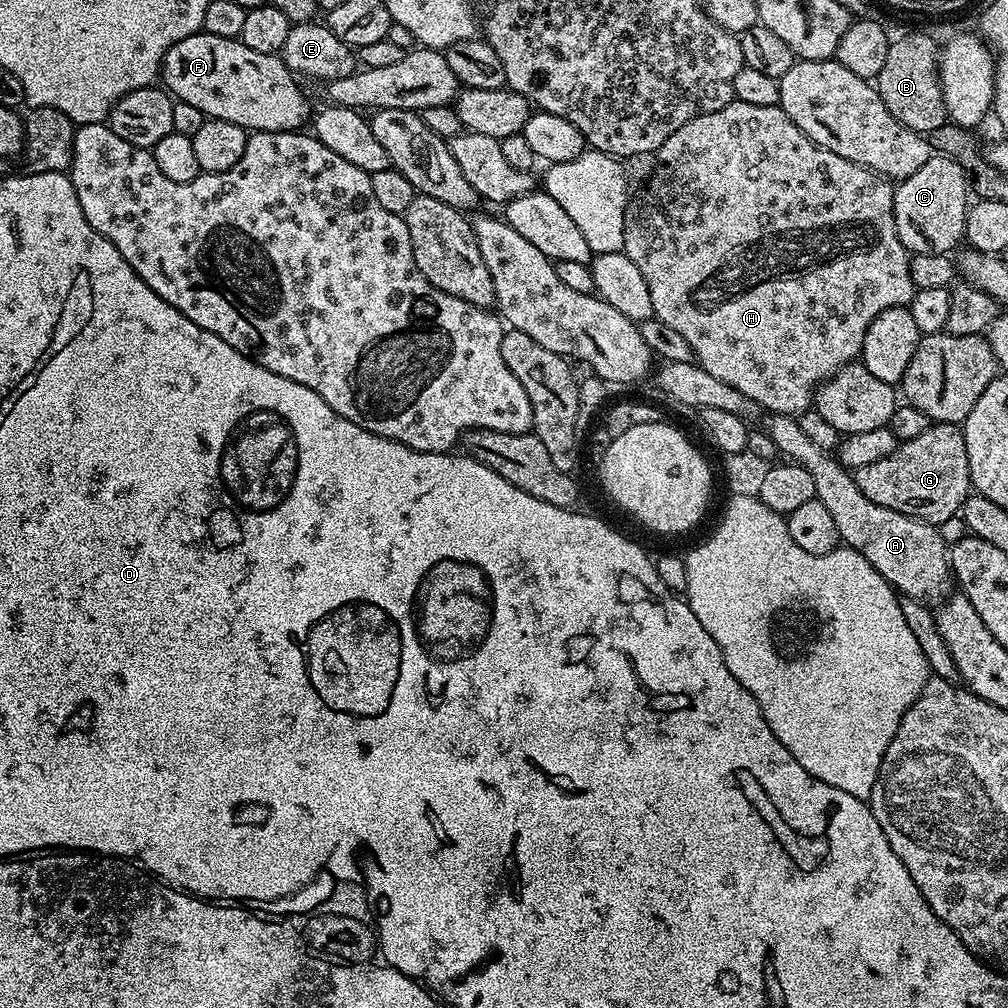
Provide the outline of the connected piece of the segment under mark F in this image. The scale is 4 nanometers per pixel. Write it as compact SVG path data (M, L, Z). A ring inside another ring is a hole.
M203 30L190 38L182 38L182 42L174 42L164 56L162 84L176 100L190 102L190 106L202 110L205 117L234 122L234 126L242 126L249 133L299 132L309 123L308 100L296 83L297 77L284 65L279 55L258 54L258 50L250 50L250 46L238 38L218 38L218 34Z

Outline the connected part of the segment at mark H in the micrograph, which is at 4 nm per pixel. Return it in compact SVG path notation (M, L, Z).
M733 99L731 104L722 106L722 110L714 110L701 116L695 116L690 118L690 122L686 122L686 126L678 126L678 130L674 130L674 134L670 134L670 138L666 138L666 142L662 142L662 146L656 149L654 159L656 159L656 165L653 166L652 173L649 174L648 181L644 184L644 189L637 196L635 193L629 199L628 209L624 215L624 246L622 249L630 258L630 262L634 262L634 266L638 266L642 278L646 278L646 287L650 290L653 317L666 322L666 326L671 326L673 330L678 330L678 334L682 334L682 338L686 338L686 342L690 342L695 363L704 368L706 374L714 374L714 378L718 378L718 382L726 382L726 386L734 386L734 390L746 394L746 398L750 398L753 405L760 407L761 404L766 410L765 413L799 417L801 412L807 412L813 407L814 390L819 388L825 380L831 378L839 368L844 368L859 357L870 322L874 322L874 318L878 314L882 314L882 310L902 308L911 304L912 295L916 293L916 283L912 281L910 274L910 266L912 265L910 253L904 249L902 242L898 242L898 230L894 226L893 181L889 180L887 176L878 175L877 172L866 166L855 164L846 158L838 158L838 154L818 147L805 132L798 130L798 126L794 126L794 122L790 122L790 118L780 107L750 106L750 102L742 102L738 99Z

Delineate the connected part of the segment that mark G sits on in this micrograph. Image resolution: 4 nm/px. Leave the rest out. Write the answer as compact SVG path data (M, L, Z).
M929 423L918 438L900 442L892 454L855 469L856 485L870 502L939 526L963 509L973 491L964 433L954 424Z

